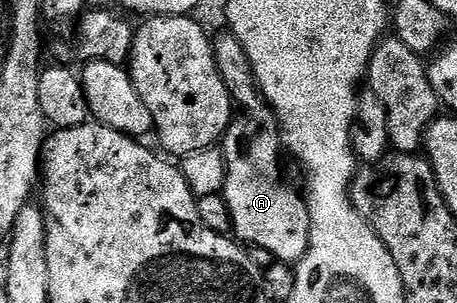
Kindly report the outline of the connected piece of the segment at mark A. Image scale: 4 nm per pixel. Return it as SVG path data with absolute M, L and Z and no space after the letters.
M222 30L218 36L212 37L212 42L219 74L233 100L234 109L239 113L234 115L223 137L223 195L231 210L232 235L253 248L271 250L274 261L296 265L309 249L309 208L298 189L296 192L291 185L281 181L283 145L277 117L258 89L251 58L247 58L247 50L239 46L239 38Z

